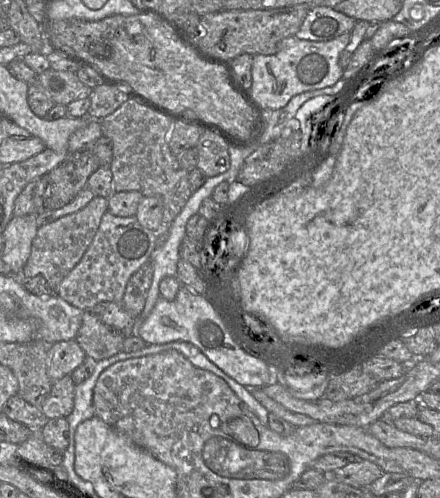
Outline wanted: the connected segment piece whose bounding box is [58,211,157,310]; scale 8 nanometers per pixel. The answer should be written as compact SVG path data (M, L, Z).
M106 211L82 259L61 282L58 295L82 310L92 310L101 302L121 303L129 279L150 259L156 247L156 231L144 228L135 216L118 217Z

